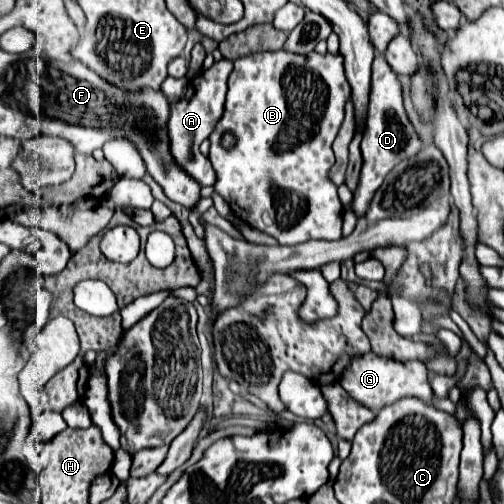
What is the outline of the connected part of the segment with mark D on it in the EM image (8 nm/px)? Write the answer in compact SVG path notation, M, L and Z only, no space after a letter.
M383 54L375 56L373 60L373 78L371 78L371 96L369 96L369 108L367 108L367 122L361 142L363 152L363 168L361 168L361 180L357 190L353 192L353 212L357 218L365 216L369 212L369 204L377 192L377 188L383 184L387 172L395 168L401 160L407 160L409 156L415 156L423 148L423 142L411 124L405 108L403 108L403 86L397 78L397 74L389 68Z

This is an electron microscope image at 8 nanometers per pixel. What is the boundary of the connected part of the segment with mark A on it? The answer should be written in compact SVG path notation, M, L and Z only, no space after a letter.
M223 58L223 60L215 62L209 70L205 70L203 74L199 74L191 82L191 92L193 92L191 96L185 96L183 100L171 104L171 118L167 124L169 126L169 138L171 138L171 153L175 161L181 164L181 168L185 168L203 186L213 186L217 182L217 174L215 174L209 158L205 158L199 152L199 144L209 138L215 124L223 116L227 78L229 78L231 70L233 70L231 60Z

